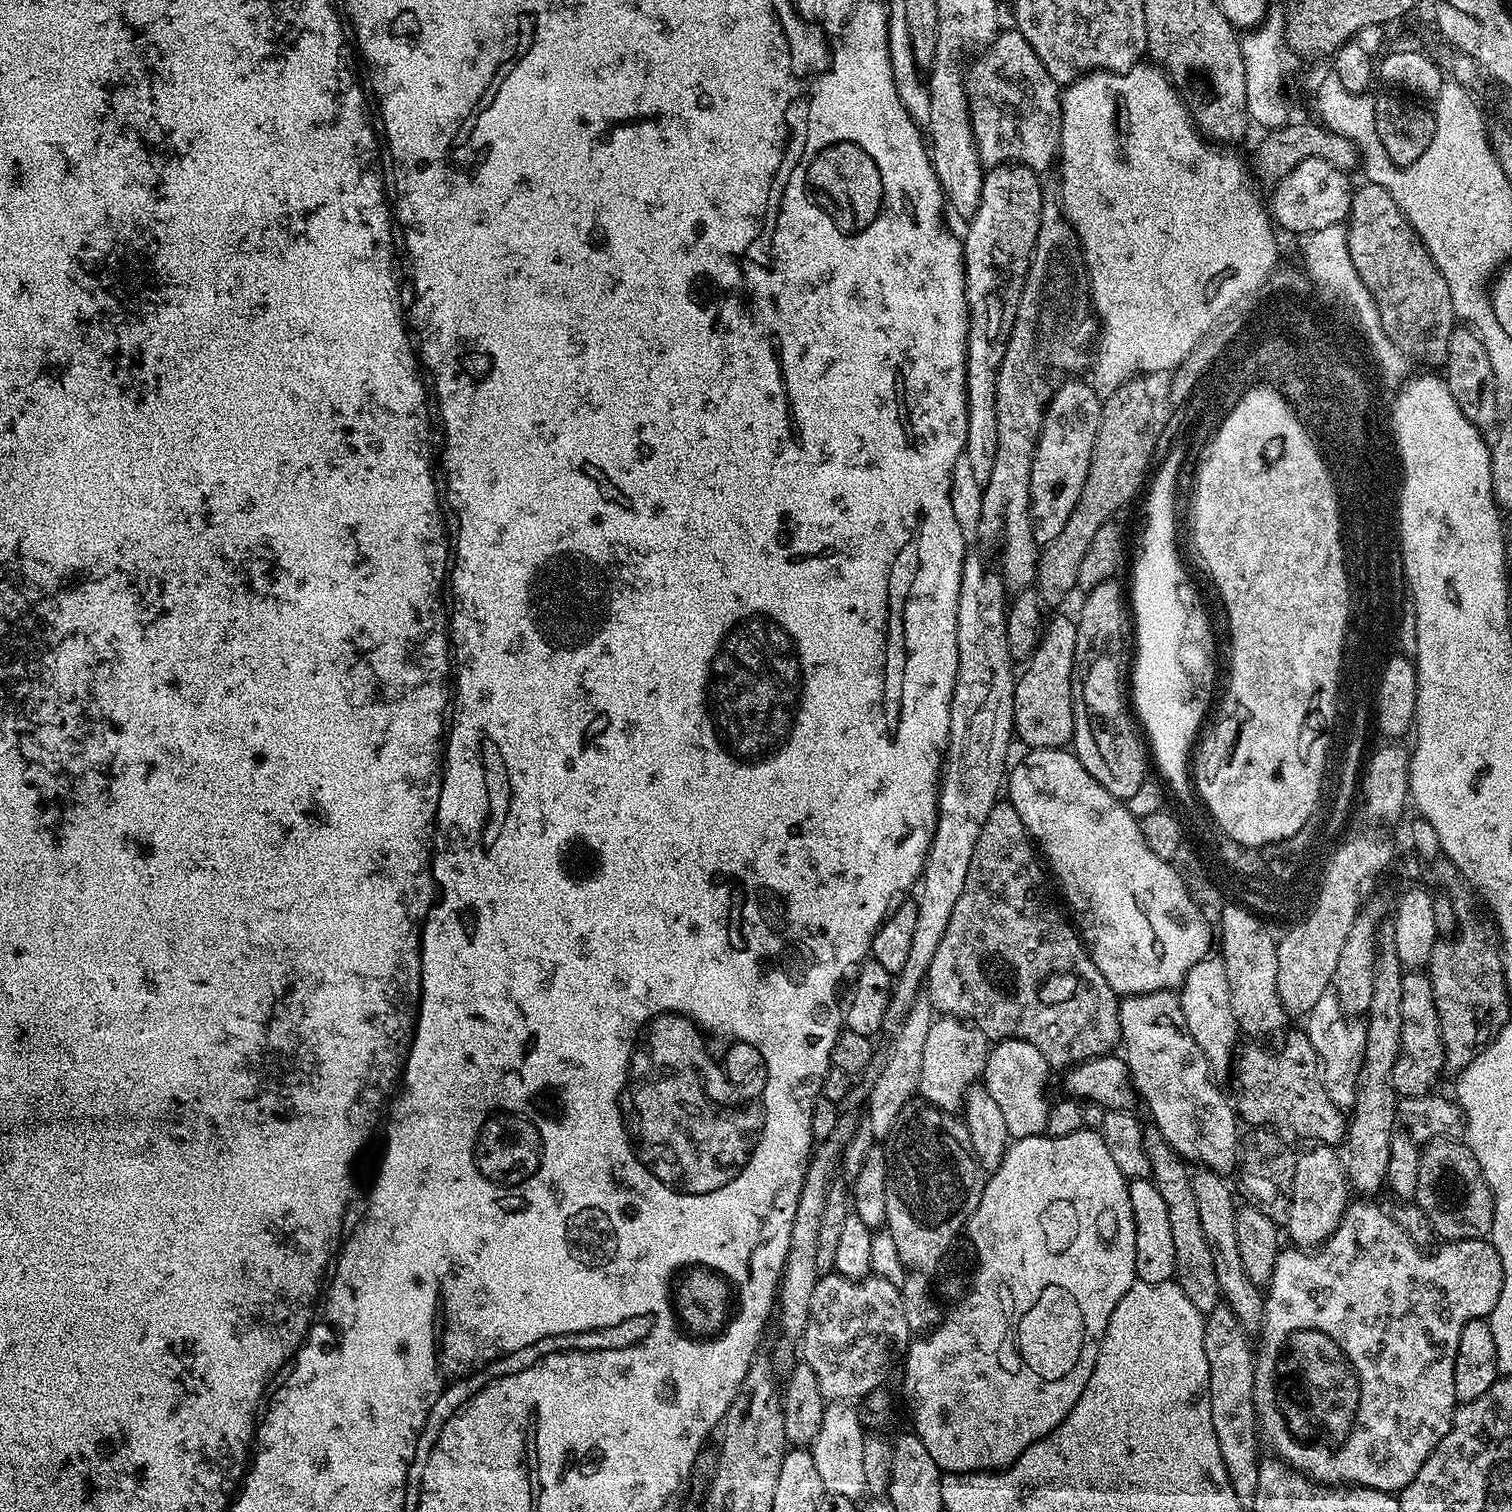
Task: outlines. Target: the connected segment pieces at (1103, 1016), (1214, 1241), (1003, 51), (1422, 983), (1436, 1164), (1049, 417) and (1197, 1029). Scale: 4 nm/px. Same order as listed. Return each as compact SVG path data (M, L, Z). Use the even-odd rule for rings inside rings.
M997 802L990 810L990 818L986 818L986 826L982 826L982 834L978 834L978 842L974 846L974 858L970 858L970 870L966 874L964 889L958 902L954 905L954 914L950 914L950 923L946 925L946 934L942 938L942 942L938 942L938 950L934 950L934 962L930 962L930 970L926 977L926 995L937 1013L946 1016L959 1016L975 1024L992 1042L1011 1039L1028 1040L1030 1046L1038 1046L1042 1058L1046 1058L1049 1069L1064 1070L1071 1065L1080 1064L1084 1060L1093 1060L1095 1056L1107 1056L1115 1049L1112 1047L1117 1047L1120 1044L1121 997L1110 986L1110 982L1106 982L1106 978L1102 978L1098 966L1094 966L1085 941L1078 935L1077 929L1075 927L1072 929L1064 921L1063 914L1056 909L1056 904L1052 901L1051 894L1048 893L1048 884L1044 881L1045 869L1042 864L1042 869L1040 869L1039 863L1041 864L1041 861L1038 859L1034 841L1028 835L1022 818L1018 818L1018 810L1014 810L1011 802Z
M1197 1167L1191 1173L1192 1189L1194 1190L1194 1203L1198 1205L1198 1219L1202 1221L1202 1234L1206 1234L1206 1242L1210 1246L1210 1254L1214 1258L1214 1274L1218 1274L1218 1286L1223 1303L1232 1309L1232 1313L1241 1320L1245 1328L1249 1330L1259 1329L1260 1323L1264 1320L1264 1297L1261 1285L1250 1282L1250 1274L1242 1267L1242 1258L1238 1251L1238 1234L1234 1231L1236 1225L1236 1209L1238 1201L1232 1197L1228 1184L1223 1175L1212 1171L1211 1168Z
M1015 30L1001 31L996 39L991 41L988 53L977 62L972 68L972 77L969 75L966 80L968 90L968 113L972 119L972 136L976 139L976 149L980 155L981 165L988 168L997 168L1001 164L1023 165L1031 168L1037 174L1044 174L1048 167L1053 167L1054 161L1057 159L1060 151L1060 98L1062 95L1061 85L1057 84L1054 78L1050 78L1050 74L1046 70L1046 66L1042 66L1042 62L1028 42L1026 38L1022 38L1022 34Z
M1408 970L1402 978L1402 1038L1400 1053L1394 1062L1392 1085L1397 1097L1426 1096L1433 1091L1440 1071L1445 1071L1444 1043L1434 1006L1434 986L1424 970Z
M1441 1138L1423 1145L1418 1162L1418 1190L1414 1203L1426 1218L1430 1218L1432 1231L1441 1241L1482 1240L1492 1231L1492 1191L1478 1166L1478 1158L1474 1158L1471 1148L1459 1139Z
M1068 378L1064 385L1057 387L1044 409L1044 421L1040 427L1040 436L1036 439L1034 458L1030 466L1030 502L1028 515L1032 518L1032 537L1037 545L1043 546L1054 542L1058 533L1066 527L1074 506L1078 506L1078 498L1082 494L1082 486L1086 486L1086 474L1090 470L1090 454L1094 450L1094 438L1098 434L1100 421L1100 405L1102 400L1096 396L1091 383L1080 381L1080 378Z
M1209 954L1194 966L1190 966L1190 970L1184 975L1184 983L1178 989L1178 995L1186 1026L1194 1042L1198 1042L1198 1050L1202 1050L1208 1060L1213 1077L1221 1078L1227 1072L1229 1075L1234 1064L1234 1053L1238 1048L1238 1029L1234 1006L1230 1006L1230 982L1226 982L1226 966L1219 955Z

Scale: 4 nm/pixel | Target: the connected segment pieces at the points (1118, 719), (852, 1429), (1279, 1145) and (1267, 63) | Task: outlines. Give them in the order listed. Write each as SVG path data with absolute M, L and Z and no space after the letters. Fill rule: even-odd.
M1113 578L1102 582L1098 586L1087 589L1084 605L1080 608L1080 616L1076 620L1076 645L1074 646L1074 658L1072 659L1072 705L1074 706L1074 730L1072 731L1071 747L1074 749L1077 758L1082 762L1082 766L1088 773L1094 777L1102 786L1106 786L1106 790L1110 790L1110 794L1118 800L1127 802L1130 794L1138 791L1138 786L1142 786L1142 782L1146 778L1148 766L1150 768L1150 752L1146 747L1145 737L1142 735L1141 729L1138 727L1138 720L1134 715L1133 709L1130 707L1130 665L1134 659L1134 623L1133 613L1130 611L1129 601L1126 599L1126 588L1119 584L1119 579Z
M848 1402L825 1403L821 1428L812 1440L810 1451L814 1458L814 1467L822 1477L825 1493L842 1494L856 1500L866 1492L866 1478L862 1474L862 1442L866 1429L860 1425L860 1416L852 1408L855 1407Z
M1256 1126L1248 1130L1245 1136L1243 1133L1238 1144L1238 1173L1240 1188L1248 1199L1245 1201L1266 1214L1266 1218L1273 1220L1277 1226L1283 1225L1288 1219L1297 1157L1297 1153L1292 1152L1291 1146L1279 1134L1271 1127Z
M1269 7L1254 29L1241 39L1243 65L1246 66L1246 102L1249 119L1264 126L1266 130L1281 128L1289 121L1288 82L1299 59L1285 38L1285 9Z

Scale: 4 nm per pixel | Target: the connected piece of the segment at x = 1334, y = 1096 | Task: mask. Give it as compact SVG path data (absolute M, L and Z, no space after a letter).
M1329 990L1322 994L1322 998L1318 998L1314 1010L1308 1012L1302 1028L1308 1033L1312 1043L1311 1051L1316 1053L1324 1089L1326 1094L1330 1094L1330 1102L1334 1102L1334 1106L1341 1110L1351 1110L1356 1101L1356 1083L1366 1050L1365 1025L1360 1022L1349 1022L1340 1009L1335 991Z

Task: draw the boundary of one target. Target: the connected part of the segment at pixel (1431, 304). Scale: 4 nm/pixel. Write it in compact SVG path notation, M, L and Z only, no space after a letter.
M1367 182L1361 185L1361 188L1359 185L1353 191L1352 205L1346 221L1350 261L1366 290L1373 296L1378 314L1381 315L1382 327L1390 340L1396 340L1396 344L1404 344L1410 360L1417 365L1429 364L1432 367L1429 369L1439 369L1448 362L1450 334L1458 324L1454 302L1450 302L1450 286L1446 286L1446 278L1442 278L1438 266L1402 214L1398 202L1394 202L1394 198L1390 198L1390 194L1382 186Z

